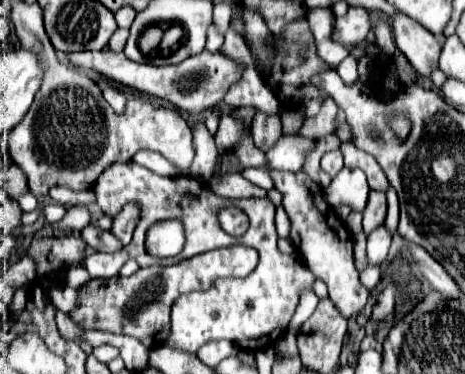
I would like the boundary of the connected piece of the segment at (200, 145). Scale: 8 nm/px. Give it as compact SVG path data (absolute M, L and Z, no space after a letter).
M199 126L199 130L193 128L193 148L195 148L195 160L191 166L191 176L211 178L215 174L215 162L219 152L213 136L207 132L205 126Z

